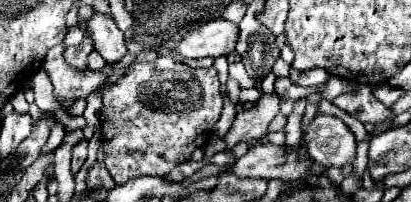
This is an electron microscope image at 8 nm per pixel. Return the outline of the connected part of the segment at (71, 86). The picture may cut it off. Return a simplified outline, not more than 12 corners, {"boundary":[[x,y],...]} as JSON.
{"boundary":[[65,43],[45,56],[43,68],[55,86],[57,102],[91,94],[107,78],[99,72],[71,72]]}

